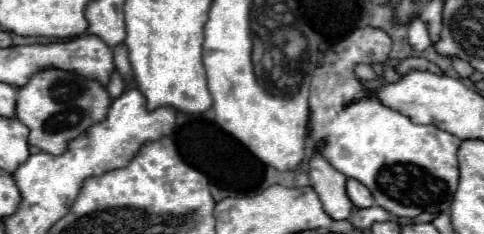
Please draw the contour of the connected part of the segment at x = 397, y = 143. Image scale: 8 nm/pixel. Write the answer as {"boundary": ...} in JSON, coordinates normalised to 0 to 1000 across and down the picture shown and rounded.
{"boundary":[[[773,111],[740,120],[711,171],[686,188],[669,256],[653,282],[653,316],[640,359],[640,513],[636,513],[636,590],[653,615],[661,581],[678,598],[669,615],[669,675],[715,761],[731,761],[764,803],[781,880],[798,889],[814,923],[864,923],[868,906],[926,906],[934,880],[938,821],[946,803],[946,684],[942,650],[950,632],[950,590],[934,581],[901,538],[855,530],[843,496],[785,444],[785,427],[769,402],[752,410],[752,427],[736,427],[744,393],[752,393],[752,359],[736,333],[736,274],[793,274],[810,214],[810,162]]]}

